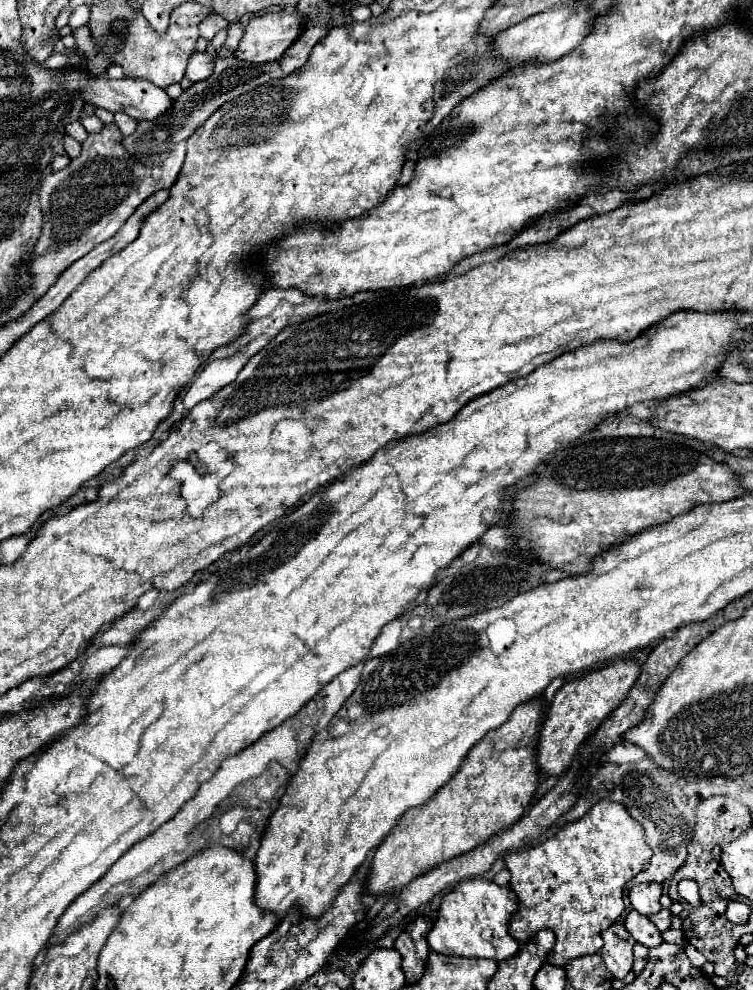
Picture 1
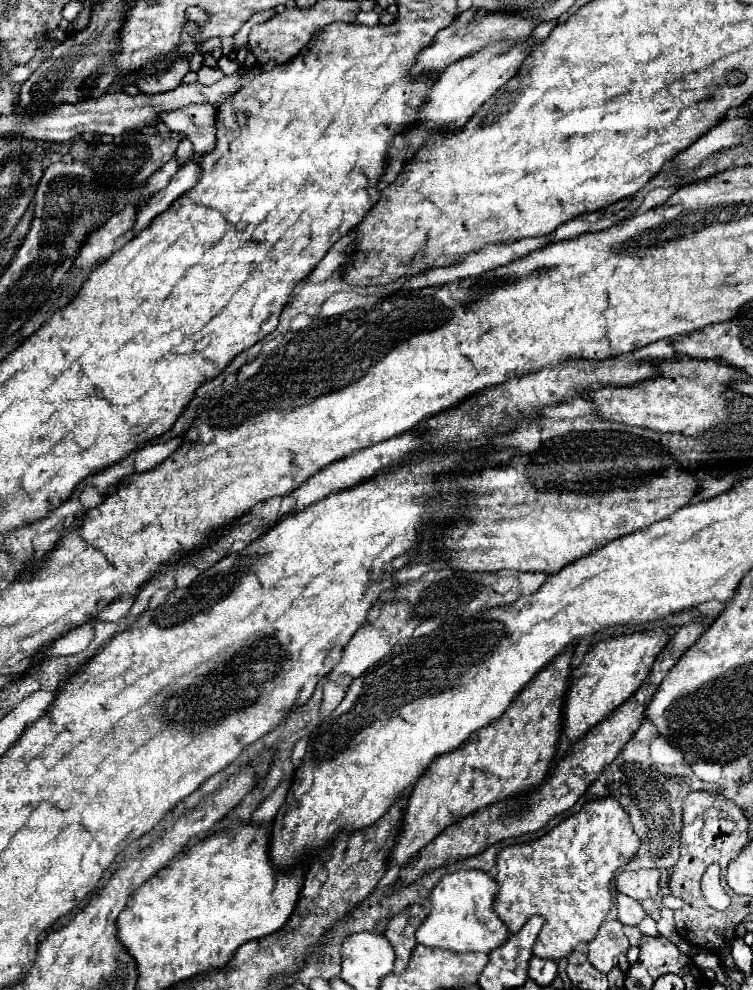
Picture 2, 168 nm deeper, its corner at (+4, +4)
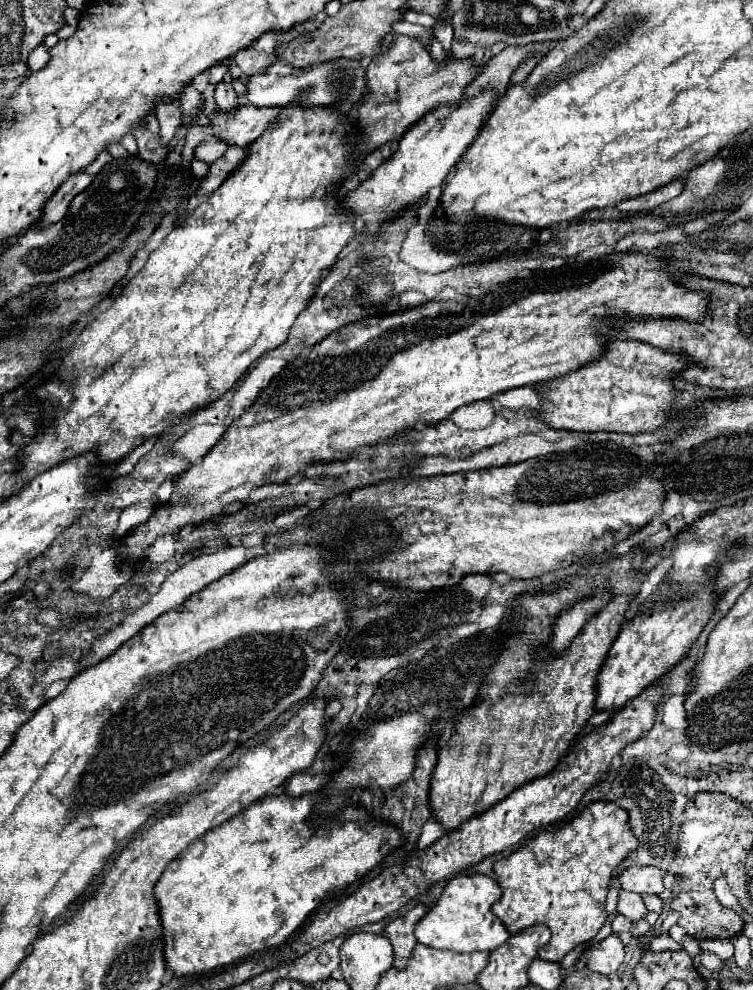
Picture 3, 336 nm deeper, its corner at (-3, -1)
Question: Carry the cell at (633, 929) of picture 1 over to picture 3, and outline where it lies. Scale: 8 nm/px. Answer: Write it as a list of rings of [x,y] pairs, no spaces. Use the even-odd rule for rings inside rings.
[[[622,889],[620,899],[618,899],[618,913],[628,917],[630,921],[638,921],[648,913],[648,909],[644,907],[644,901],[638,893],[630,893]]]

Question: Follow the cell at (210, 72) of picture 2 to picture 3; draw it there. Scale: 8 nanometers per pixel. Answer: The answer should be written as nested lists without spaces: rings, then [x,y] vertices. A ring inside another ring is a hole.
[[[218,83],[216,85],[216,105],[218,109],[238,109],[236,105],[236,93],[228,83]]]

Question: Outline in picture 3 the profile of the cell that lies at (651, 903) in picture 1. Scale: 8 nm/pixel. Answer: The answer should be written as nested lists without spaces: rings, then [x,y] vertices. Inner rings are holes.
[[[628,867],[618,877],[622,889],[634,891],[634,893],[662,893],[662,871],[658,867]]]

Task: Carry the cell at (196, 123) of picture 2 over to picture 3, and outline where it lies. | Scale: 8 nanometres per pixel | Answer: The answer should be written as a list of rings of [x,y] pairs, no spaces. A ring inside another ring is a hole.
[[[244,105],[232,113],[218,111],[212,115],[214,133],[230,145],[250,145],[254,143],[266,127],[276,121],[280,107],[256,107]]]

